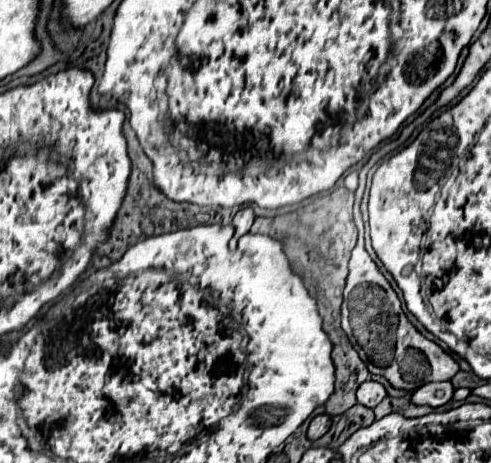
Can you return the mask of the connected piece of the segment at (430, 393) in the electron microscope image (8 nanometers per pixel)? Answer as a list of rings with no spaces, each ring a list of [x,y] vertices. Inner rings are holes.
[[[438,382],[438,384],[426,384],[418,388],[418,392],[412,394],[414,404],[426,404],[430,408],[440,408],[450,402],[454,396],[454,386],[450,382]]]

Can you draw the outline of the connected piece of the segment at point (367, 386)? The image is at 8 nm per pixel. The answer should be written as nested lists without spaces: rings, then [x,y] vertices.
[[[366,380],[358,388],[358,404],[368,406],[368,408],[376,408],[384,396],[386,396],[384,386],[380,382],[374,382],[374,380]]]

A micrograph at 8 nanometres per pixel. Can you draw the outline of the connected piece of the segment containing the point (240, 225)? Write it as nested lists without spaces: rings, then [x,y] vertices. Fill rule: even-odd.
[[[248,206],[248,208],[242,208],[236,216],[234,216],[234,220],[232,220],[232,224],[234,224],[234,228],[236,228],[236,232],[234,232],[234,236],[232,236],[232,240],[230,240],[230,246],[234,248],[236,246],[236,242],[238,242],[238,238],[240,236],[244,236],[248,230],[250,230],[250,226],[252,226],[252,222],[254,222],[254,212],[252,212],[252,208]]]

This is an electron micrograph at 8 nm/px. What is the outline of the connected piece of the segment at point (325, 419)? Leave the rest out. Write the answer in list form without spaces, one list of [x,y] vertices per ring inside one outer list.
[[[320,414],[320,416],[316,416],[316,418],[310,422],[306,436],[308,436],[308,440],[314,442],[314,440],[318,440],[320,436],[324,436],[324,434],[328,432],[328,428],[330,428],[330,416]]]

